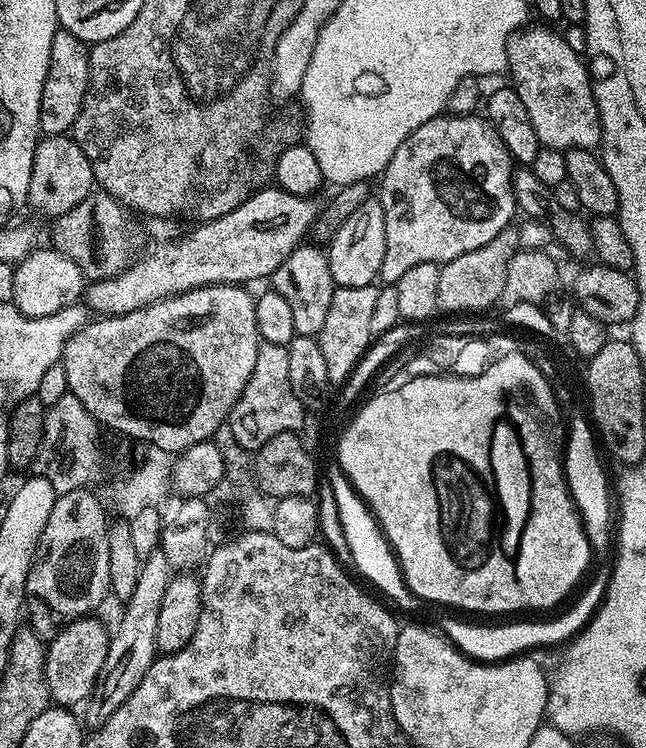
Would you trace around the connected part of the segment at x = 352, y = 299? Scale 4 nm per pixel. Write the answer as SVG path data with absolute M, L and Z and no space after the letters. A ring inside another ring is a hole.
M376 284L366 286L346 286L334 290L334 298L330 298L330 311L326 313L326 322L322 325L322 330L318 337L322 346L322 355L326 357L326 374L328 375L329 385L343 385L351 375L356 365L363 359L364 353L369 351L374 337L370 330L370 321L374 318L374 306L378 303L380 288Z

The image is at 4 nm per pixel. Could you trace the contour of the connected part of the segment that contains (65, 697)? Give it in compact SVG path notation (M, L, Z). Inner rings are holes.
M72 618L56 637L46 644L44 674L53 701L60 706L83 705L96 685L98 674L106 662L109 629L96 618Z

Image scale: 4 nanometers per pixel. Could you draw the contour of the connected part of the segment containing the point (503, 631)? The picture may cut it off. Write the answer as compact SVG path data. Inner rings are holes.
M611 565L600 567L594 576L594 580L587 586L576 604L564 614L552 620L546 622L512 622L510 624L488 626L486 624L460 622L456 618L446 618L440 626L441 631L448 642L455 645L465 656L483 663L502 662L533 651L532 648L536 646L546 646L564 639L564 641L567 641L576 635L595 615L595 611L599 608L601 601L604 600L609 578L612 576L612 569Z

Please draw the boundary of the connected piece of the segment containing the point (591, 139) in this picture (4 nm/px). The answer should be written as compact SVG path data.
M540 26L544 28L531 28L525 27L523 30L513 33L511 39L508 40L508 71L507 73L512 76L510 80L511 87L515 88L518 98L522 98L522 102L526 105L526 110L530 114L530 122L534 126L534 134L538 134L541 145L546 148L559 148L567 150L570 148L590 148L595 149L600 143L600 115L598 114L598 106L596 99L592 93L592 77L588 71L588 65L585 57L580 56L572 49L572 44L568 40L563 40L556 32L551 32L551 27Z

